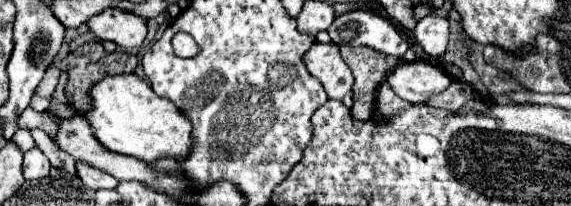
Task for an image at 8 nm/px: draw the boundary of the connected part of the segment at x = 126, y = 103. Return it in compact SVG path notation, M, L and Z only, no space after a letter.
M136 73L104 75L88 89L90 109L78 111L90 123L98 143L112 153L136 157L144 163L176 157L182 159L190 151L190 119L186 119L172 101L158 97L152 87Z

